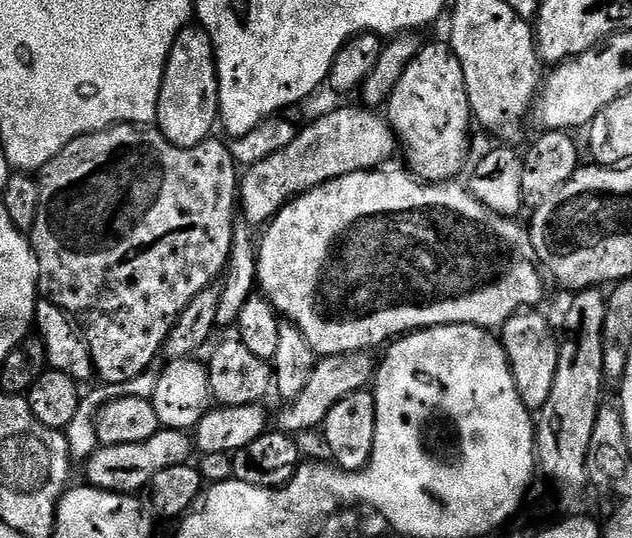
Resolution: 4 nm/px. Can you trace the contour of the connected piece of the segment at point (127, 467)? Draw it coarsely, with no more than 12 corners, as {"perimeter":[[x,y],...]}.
{"perimeter":[[159,428],[144,442],[98,447],[85,483],[138,494],[160,470],[189,464],[189,431]]}

